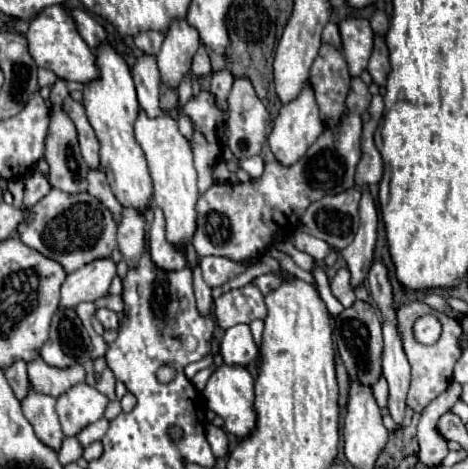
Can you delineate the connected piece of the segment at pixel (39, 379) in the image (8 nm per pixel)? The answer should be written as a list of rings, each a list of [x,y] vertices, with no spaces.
[[[38,355],[36,359],[28,361],[28,377],[36,391],[58,397],[72,385],[82,383],[86,379],[86,369],[84,365],[70,365],[68,369],[56,369],[44,365],[44,359]]]

